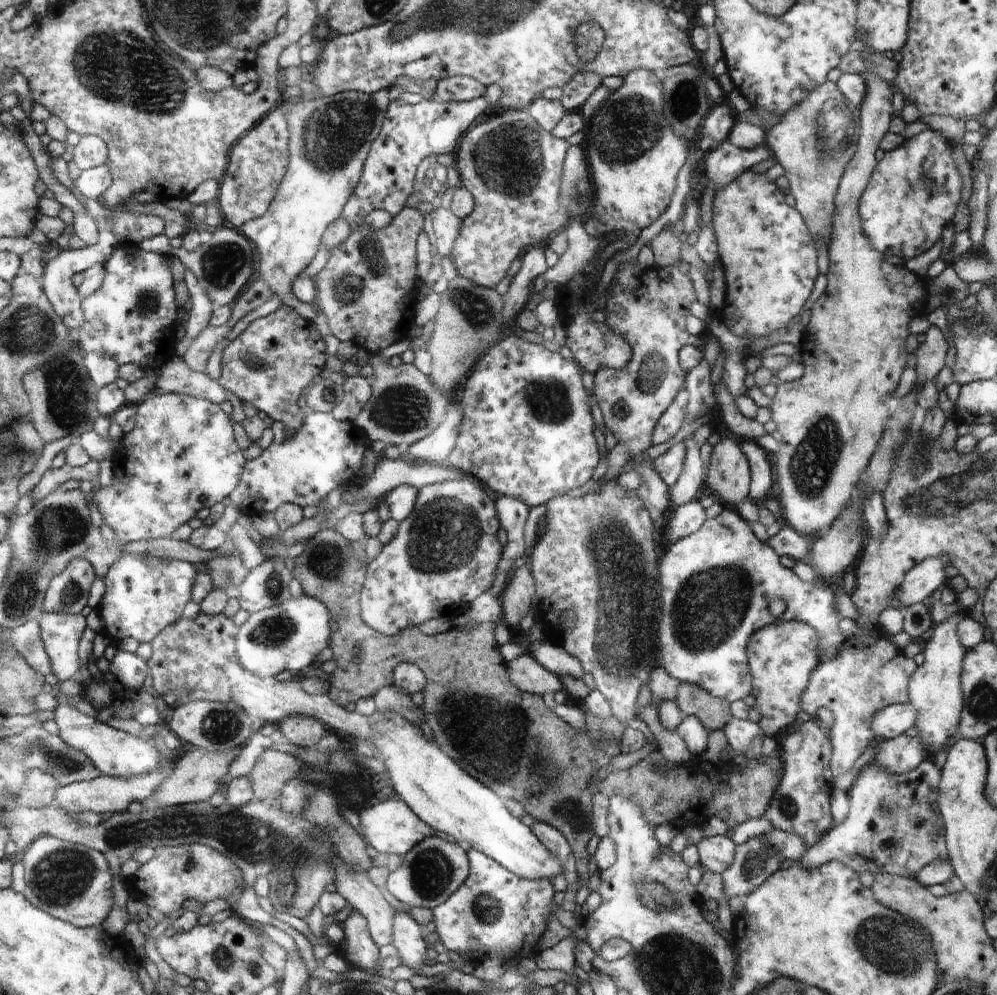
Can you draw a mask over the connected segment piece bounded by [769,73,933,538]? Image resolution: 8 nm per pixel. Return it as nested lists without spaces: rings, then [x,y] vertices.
[[[868,73],[864,75],[867,79],[867,94],[864,97],[863,104],[859,106],[860,111],[860,134],[855,142],[855,153],[852,155],[850,164],[847,165],[846,172],[843,173],[843,178],[839,182],[838,194],[836,196],[836,214],[833,220],[833,232],[830,234],[831,240],[828,244],[829,251],[829,269],[827,273],[827,289],[816,300],[810,310],[810,322],[805,329],[806,334],[802,338],[799,354],[799,360],[804,365],[804,376],[795,381],[779,382],[776,381],[777,390],[772,403],[770,404],[771,419],[776,423],[776,428],[782,434],[782,444],[780,450],[776,453],[776,474],[774,474],[774,481],[778,482],[780,488],[780,510],[782,510],[783,518],[787,520],[798,534],[803,536],[810,536],[810,534],[818,534],[822,530],[834,524],[839,514],[843,512],[846,506],[851,501],[851,496],[854,494],[854,488],[858,485],[860,474],[864,474],[864,468],[868,466],[868,460],[872,458],[872,454],[878,450],[878,440],[882,438],[882,432],[888,430],[888,424],[884,428],[884,420],[892,418],[894,407],[898,402],[896,394],[900,394],[900,382],[904,382],[904,370],[908,370],[908,366],[912,366],[912,346],[908,346],[908,342],[912,342],[912,319],[916,318],[918,314],[932,314],[933,308],[927,304],[928,302],[928,276],[921,277],[920,274],[913,273],[908,269],[908,266],[896,265],[896,262],[886,261],[886,256],[876,250],[872,246],[868,234],[865,233],[864,226],[861,223],[860,202],[864,198],[864,192],[868,190],[869,183],[872,181],[873,173],[875,172],[876,157],[878,142],[888,132],[890,120],[892,120],[892,90],[888,86],[888,81],[879,77],[877,74]]]

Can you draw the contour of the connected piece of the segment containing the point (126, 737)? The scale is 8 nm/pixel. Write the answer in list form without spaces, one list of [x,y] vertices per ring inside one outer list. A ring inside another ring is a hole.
[[[55,692],[55,697],[59,701],[59,706],[53,710],[54,722],[59,730],[58,735],[64,739],[64,742],[91,758],[102,774],[128,778],[151,772],[168,763],[169,760],[158,753],[149,742],[78,711],[63,692]]]

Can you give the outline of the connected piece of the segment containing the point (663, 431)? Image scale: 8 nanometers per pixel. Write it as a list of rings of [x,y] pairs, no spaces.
[[[683,390],[678,394],[675,400],[671,402],[670,408],[663,413],[663,416],[659,418],[659,422],[655,426],[654,436],[652,437],[652,446],[654,444],[666,442],[680,430],[682,422],[686,419],[688,401],[688,391]]]

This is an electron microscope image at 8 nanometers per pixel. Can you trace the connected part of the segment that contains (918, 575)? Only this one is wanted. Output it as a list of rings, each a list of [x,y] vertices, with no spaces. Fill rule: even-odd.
[[[947,554],[919,562],[914,569],[908,572],[902,590],[900,590],[900,600],[908,606],[914,602],[922,602],[926,596],[938,590],[940,584],[948,582],[944,568],[950,564],[951,556]]]

